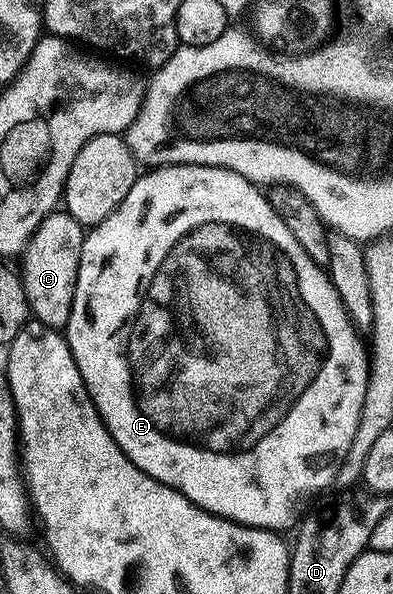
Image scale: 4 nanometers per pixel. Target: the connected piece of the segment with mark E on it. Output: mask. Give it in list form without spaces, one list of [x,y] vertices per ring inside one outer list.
[[[165,164],[162,166],[152,167],[144,171],[144,174],[136,175],[133,182],[133,190],[125,194],[121,206],[109,214],[100,224],[94,225],[84,235],[83,245],[81,246],[81,266],[77,274],[77,290],[73,298],[73,310],[69,314],[69,322],[65,329],[67,345],[77,362],[77,370],[81,370],[83,385],[87,387],[87,393],[91,395],[91,400],[95,404],[95,409],[99,411],[99,416],[105,422],[109,434],[121,446],[121,450],[128,456],[131,461],[139,467],[142,472],[149,474],[157,482],[177,490],[189,502],[193,502],[199,508],[204,508],[206,512],[211,512],[214,516],[220,516],[226,520],[233,521],[234,524],[244,524],[250,528],[261,528],[264,530],[279,530],[275,528],[291,528],[295,524],[295,519],[300,519],[301,513],[297,511],[297,502],[307,500],[310,492],[319,492],[322,488],[331,488],[335,480],[335,471],[338,470],[339,464],[349,446],[353,442],[353,436],[357,434],[357,422],[361,414],[361,408],[365,402],[365,390],[367,389],[367,374],[369,371],[365,352],[363,352],[356,340],[357,334],[346,312],[343,309],[342,302],[338,298],[337,290],[332,284],[330,275],[320,265],[315,264],[305,250],[289,234],[289,226],[275,213],[270,199],[266,195],[262,196],[260,189],[252,184],[241,174],[237,174],[228,168],[218,168],[217,166],[205,166],[204,164]]]

